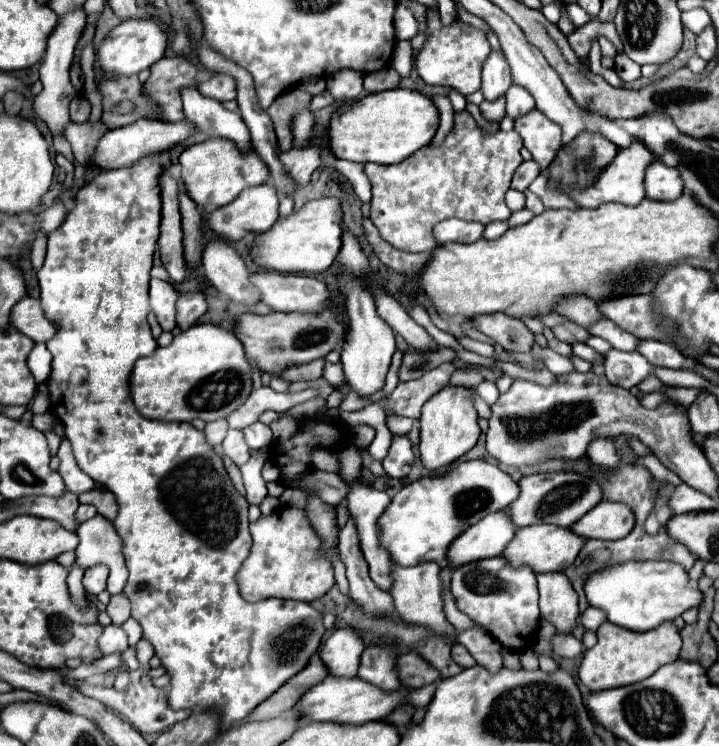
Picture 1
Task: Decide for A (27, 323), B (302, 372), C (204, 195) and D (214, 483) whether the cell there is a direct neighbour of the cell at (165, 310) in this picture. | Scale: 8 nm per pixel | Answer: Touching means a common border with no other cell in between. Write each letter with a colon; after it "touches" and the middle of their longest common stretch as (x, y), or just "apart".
A: apart
B: apart
C: apart
D: touches (149, 295)

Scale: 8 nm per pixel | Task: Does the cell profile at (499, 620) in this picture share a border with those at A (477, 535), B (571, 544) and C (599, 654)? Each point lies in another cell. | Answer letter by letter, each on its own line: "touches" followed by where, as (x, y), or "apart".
A: touches (475, 561)
B: touches (519, 567)
C: apart

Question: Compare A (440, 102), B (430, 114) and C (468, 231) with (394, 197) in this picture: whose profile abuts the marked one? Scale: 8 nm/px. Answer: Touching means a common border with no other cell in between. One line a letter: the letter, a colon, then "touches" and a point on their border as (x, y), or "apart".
A: touches (447, 131)
B: touches (399, 161)
C: touches (447, 219)

